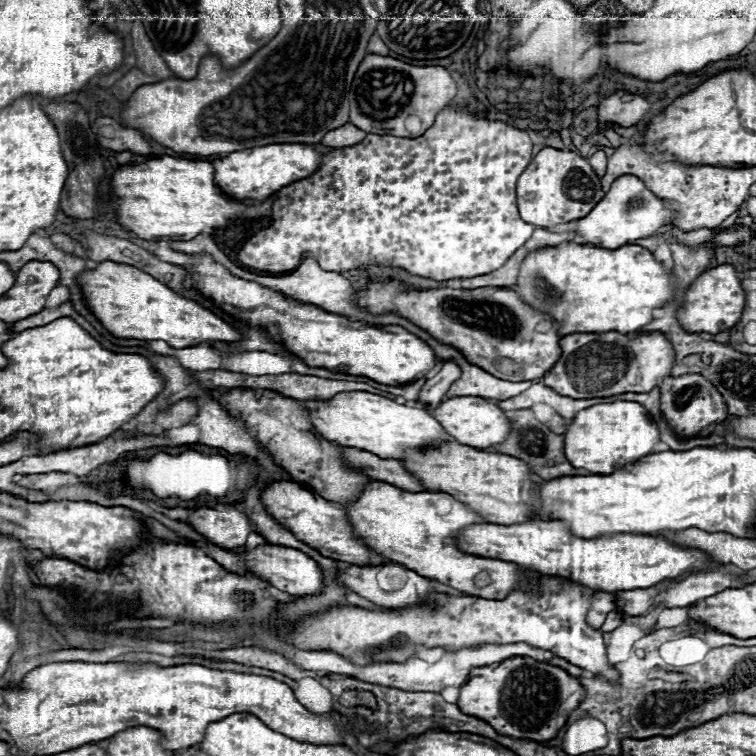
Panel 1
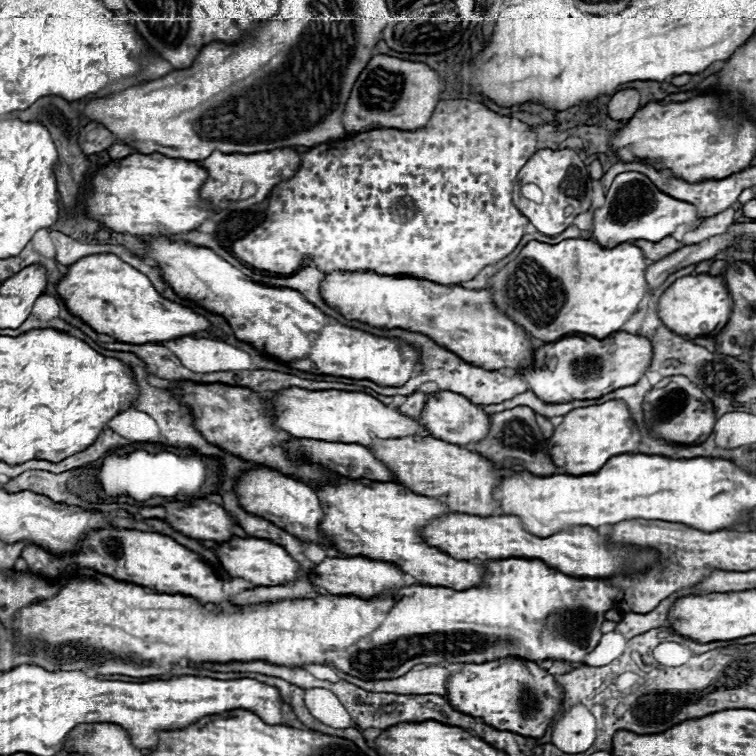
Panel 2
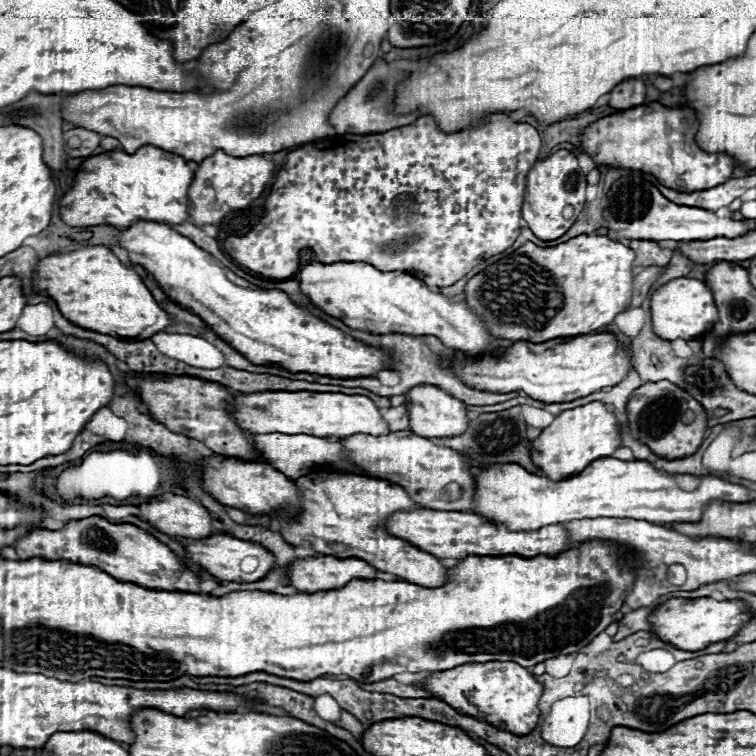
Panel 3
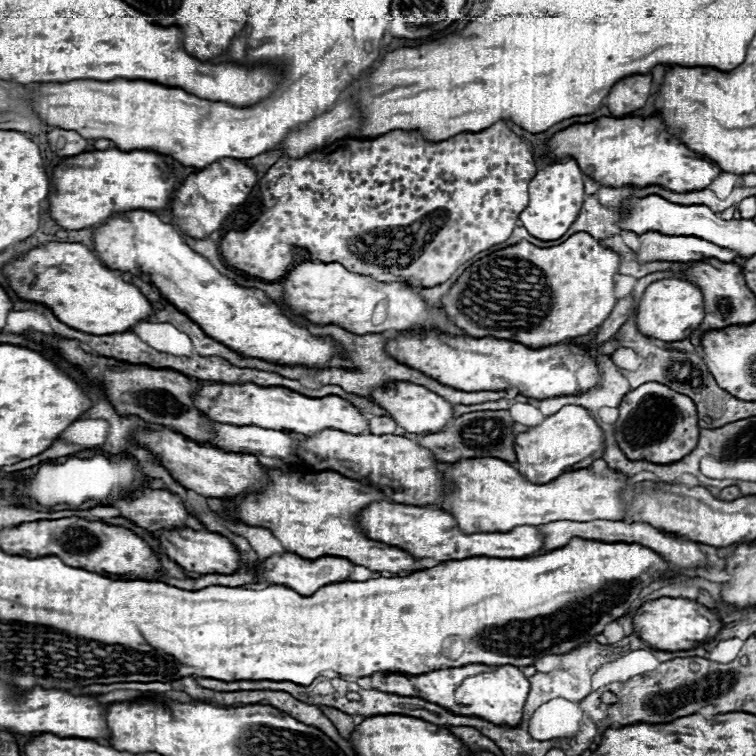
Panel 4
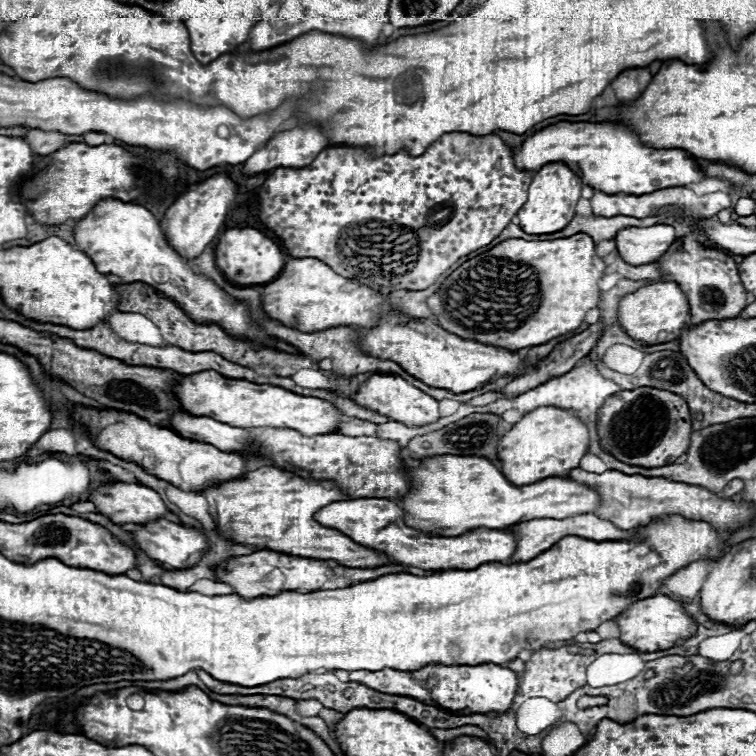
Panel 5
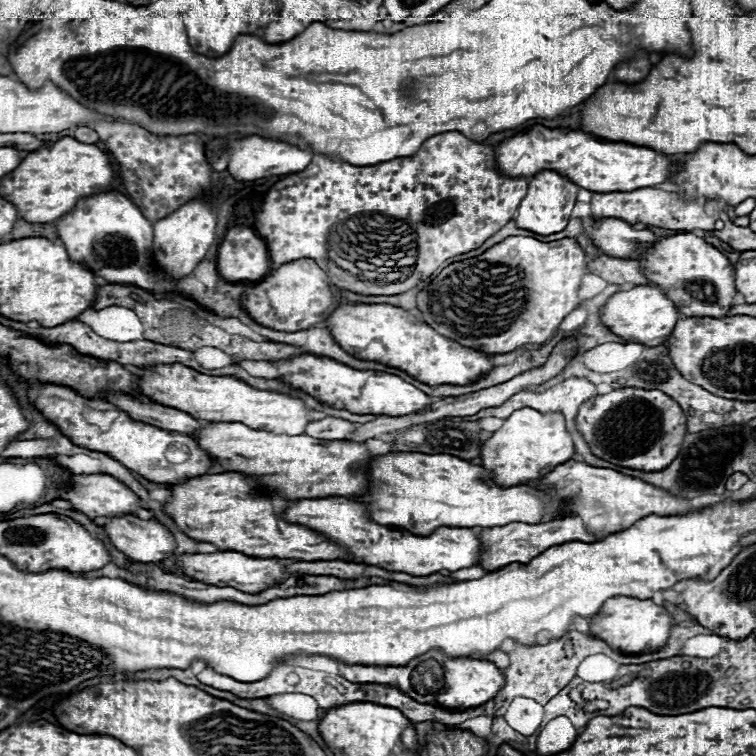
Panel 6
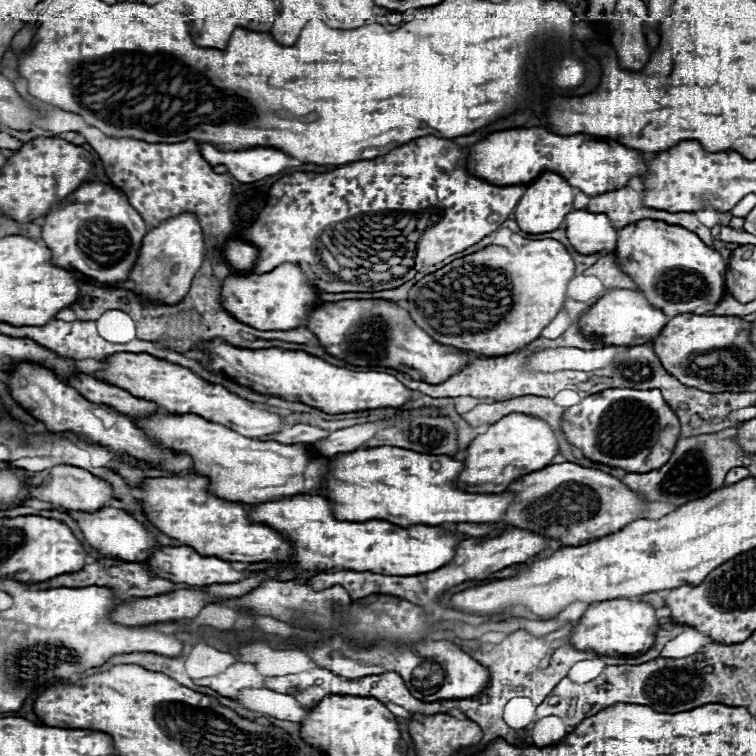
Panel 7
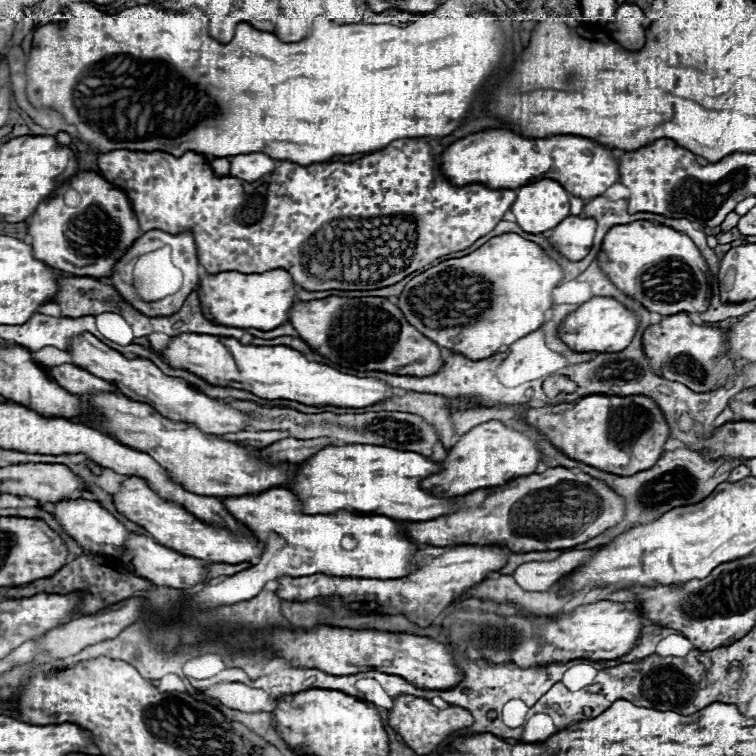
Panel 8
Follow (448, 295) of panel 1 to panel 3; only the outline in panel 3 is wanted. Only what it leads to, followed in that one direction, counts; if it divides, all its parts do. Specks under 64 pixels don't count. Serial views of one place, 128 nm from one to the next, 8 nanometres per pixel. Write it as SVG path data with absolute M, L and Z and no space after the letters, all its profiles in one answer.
M314 262L314 264L304 266L296 274L296 278L300 282L300 290L310 298L310 302L316 308L320 308L322 312L326 312L332 318L342 320L346 326L350 326L354 330L368 330L370 334L398 332L398 334L410 334L410 336L436 336L436 338L440 338L440 342L446 348L460 350L470 356L484 354L492 348L496 348L496 350L504 348L504 340L492 338L492 334L488 334L488 330L484 330L484 324L476 318L476 314L472 314L472 310L468 310L468 304L464 300L452 302L452 298L448 298L440 292L432 292L424 282L420 282L418 278L414 278L410 274L404 274L404 272L386 272L384 274L364 262L334 262L334 264Z

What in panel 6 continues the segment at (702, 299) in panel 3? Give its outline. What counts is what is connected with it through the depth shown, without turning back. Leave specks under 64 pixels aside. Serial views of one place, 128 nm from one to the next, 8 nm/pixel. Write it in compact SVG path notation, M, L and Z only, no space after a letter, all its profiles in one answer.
M634 286L632 290L620 290L608 298L600 310L600 322L626 342L640 342L644 346L660 346L666 342L674 324L680 320L676 306L656 286Z

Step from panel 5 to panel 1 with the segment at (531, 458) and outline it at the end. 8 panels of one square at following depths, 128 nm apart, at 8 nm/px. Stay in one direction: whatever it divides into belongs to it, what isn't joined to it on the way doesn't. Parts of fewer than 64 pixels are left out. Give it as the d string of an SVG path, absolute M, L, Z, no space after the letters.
M616 400L590 406L574 416L564 432L564 456L576 468L584 468L592 474L610 474L620 466L636 462L636 458L648 456L658 440L658 426L638 402Z

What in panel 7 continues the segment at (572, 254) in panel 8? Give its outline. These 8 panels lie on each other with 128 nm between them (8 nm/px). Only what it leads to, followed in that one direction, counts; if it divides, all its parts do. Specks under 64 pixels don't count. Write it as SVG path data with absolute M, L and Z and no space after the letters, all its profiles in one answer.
M574 210L572 214L568 214L564 218L564 228L566 228L566 236L572 244L572 248L580 254L594 254L594 252L614 252L616 248L616 236L618 236L618 230L610 226L610 220L608 216L604 214L592 214L592 212L586 212L586 210Z

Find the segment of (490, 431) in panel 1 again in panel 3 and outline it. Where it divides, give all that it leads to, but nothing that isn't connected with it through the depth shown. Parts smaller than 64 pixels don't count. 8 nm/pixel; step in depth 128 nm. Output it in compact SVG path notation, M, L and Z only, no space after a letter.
M414 386L410 388L406 394L406 412L408 412L408 420L410 420L410 430L418 436L424 438L448 438L448 436L456 436L462 434L468 428L468 416L466 416L466 404L448 396L446 392L442 392L436 386Z

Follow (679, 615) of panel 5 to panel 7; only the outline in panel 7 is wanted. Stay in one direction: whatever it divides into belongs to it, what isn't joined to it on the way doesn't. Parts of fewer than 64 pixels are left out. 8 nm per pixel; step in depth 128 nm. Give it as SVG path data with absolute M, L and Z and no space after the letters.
M606 600L588 606L584 616L574 624L572 646L576 650L596 652L598 656L624 656L624 654L644 654L652 646L658 632L658 618L654 608L640 600Z

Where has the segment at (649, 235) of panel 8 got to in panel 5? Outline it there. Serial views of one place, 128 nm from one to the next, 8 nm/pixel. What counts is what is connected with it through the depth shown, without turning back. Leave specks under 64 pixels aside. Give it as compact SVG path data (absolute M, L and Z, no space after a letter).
M682 236L676 240L660 258L658 270L662 280L676 282L686 294L690 304L690 326L704 320L726 320L738 318L740 310L746 306L746 290L738 278L736 262L720 250L702 246L694 236Z

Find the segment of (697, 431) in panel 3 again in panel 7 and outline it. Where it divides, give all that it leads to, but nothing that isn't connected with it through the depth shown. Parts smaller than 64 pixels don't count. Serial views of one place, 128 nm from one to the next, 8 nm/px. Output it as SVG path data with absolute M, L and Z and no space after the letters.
M612 388L582 398L562 416L562 432L566 440L584 450L592 462L626 472L650 472L668 462L680 438L680 422L674 410L664 402L660 390Z

